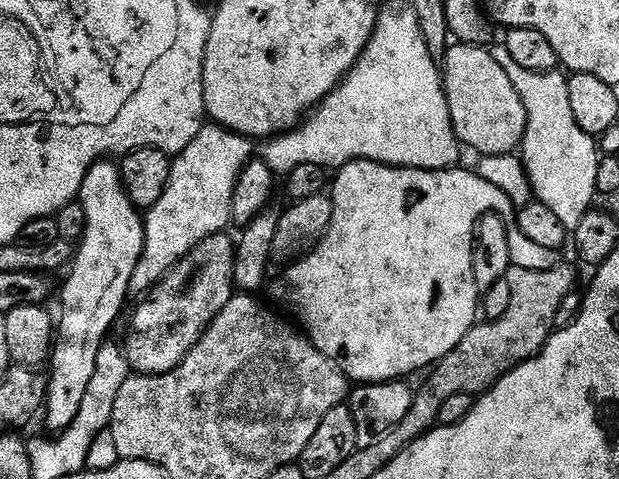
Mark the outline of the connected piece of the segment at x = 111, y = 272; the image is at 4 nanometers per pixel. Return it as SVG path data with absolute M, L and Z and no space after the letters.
M102 159L96 161L87 171L87 175L83 179L83 187L79 194L79 200L83 211L87 211L87 227L85 228L85 234L82 235L79 244L75 249L75 256L72 258L71 264L68 266L67 274L69 278L65 281L65 286L61 289L61 317L59 313L59 320L55 325L55 340L51 350L51 366L53 365L53 374L48 374L47 377L47 392L45 395L45 404L43 406L43 418L45 417L45 425L52 431L60 431L66 429L70 423L75 419L75 415L79 411L80 404L83 403L83 394L87 391L88 384L91 383L91 375L95 375L95 359L99 355L101 348L107 344L107 338L105 337L109 333L109 328L117 321L117 316L121 313L121 308L125 305L125 299L130 298L129 284L131 283L131 275L135 275L135 267L139 263L139 259L143 255L143 247L145 246L145 222L142 214L131 203L131 199L125 193L125 188L121 182L121 170L116 164L112 165L112 160Z

